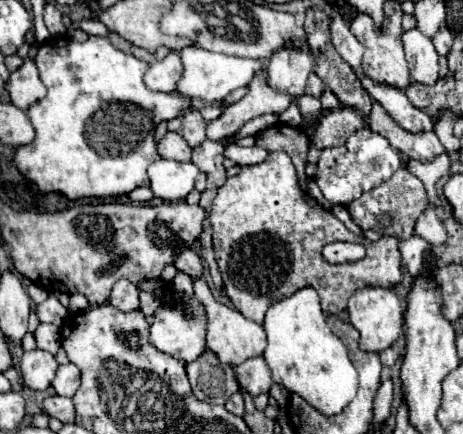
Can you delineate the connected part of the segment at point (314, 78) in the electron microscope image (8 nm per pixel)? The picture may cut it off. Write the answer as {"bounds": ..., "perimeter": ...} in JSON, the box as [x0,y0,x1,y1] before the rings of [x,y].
{"bounds":[308,72,326,98],"perimeter":[[[312,72],[310,80],[308,80],[308,94],[314,96],[314,98],[320,98],[324,94],[324,90],[326,90],[326,84],[318,78],[318,74]]]}

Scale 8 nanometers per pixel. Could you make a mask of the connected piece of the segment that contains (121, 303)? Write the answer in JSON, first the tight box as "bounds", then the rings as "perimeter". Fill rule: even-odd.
{"bounds":[110,278,140,312],"perimeter":[[[126,278],[118,280],[114,284],[114,288],[112,288],[110,304],[116,306],[116,308],[120,308],[120,310],[124,310],[124,312],[136,310],[140,306],[138,304],[138,288],[130,280],[126,280]]]}

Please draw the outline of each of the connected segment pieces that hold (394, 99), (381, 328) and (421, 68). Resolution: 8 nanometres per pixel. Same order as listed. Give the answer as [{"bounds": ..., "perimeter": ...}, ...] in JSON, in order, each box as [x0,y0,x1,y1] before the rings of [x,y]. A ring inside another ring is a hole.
[{"bounds":[358,76,432,132],"perimeter":[[[360,76],[358,78],[362,88],[374,98],[378,100],[384,110],[408,132],[424,132],[424,130],[432,130],[432,120],[428,114],[424,114],[422,110],[414,108],[410,104],[410,100],[406,98],[406,94],[394,86],[388,84],[380,84],[374,82],[368,76]]]},{"bounds":[348,288,404,352],"perimeter":[[[362,288],[356,290],[348,302],[348,314],[352,326],[360,332],[360,348],[368,352],[382,352],[402,334],[404,308],[400,298],[390,288]]]},{"bounds":[402,28,438,86],"perimeter":[[[412,28],[402,34],[402,42],[412,78],[420,84],[432,86],[438,80],[438,54],[432,40],[418,28]]]}]

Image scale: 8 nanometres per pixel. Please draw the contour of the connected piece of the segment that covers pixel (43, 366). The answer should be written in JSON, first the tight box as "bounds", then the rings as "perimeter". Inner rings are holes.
{"bounds":[20,348,58,390],"perimeter":[[[36,348],[32,352],[24,352],[20,370],[24,386],[28,386],[30,390],[46,390],[56,376],[58,362],[52,354]]]}

